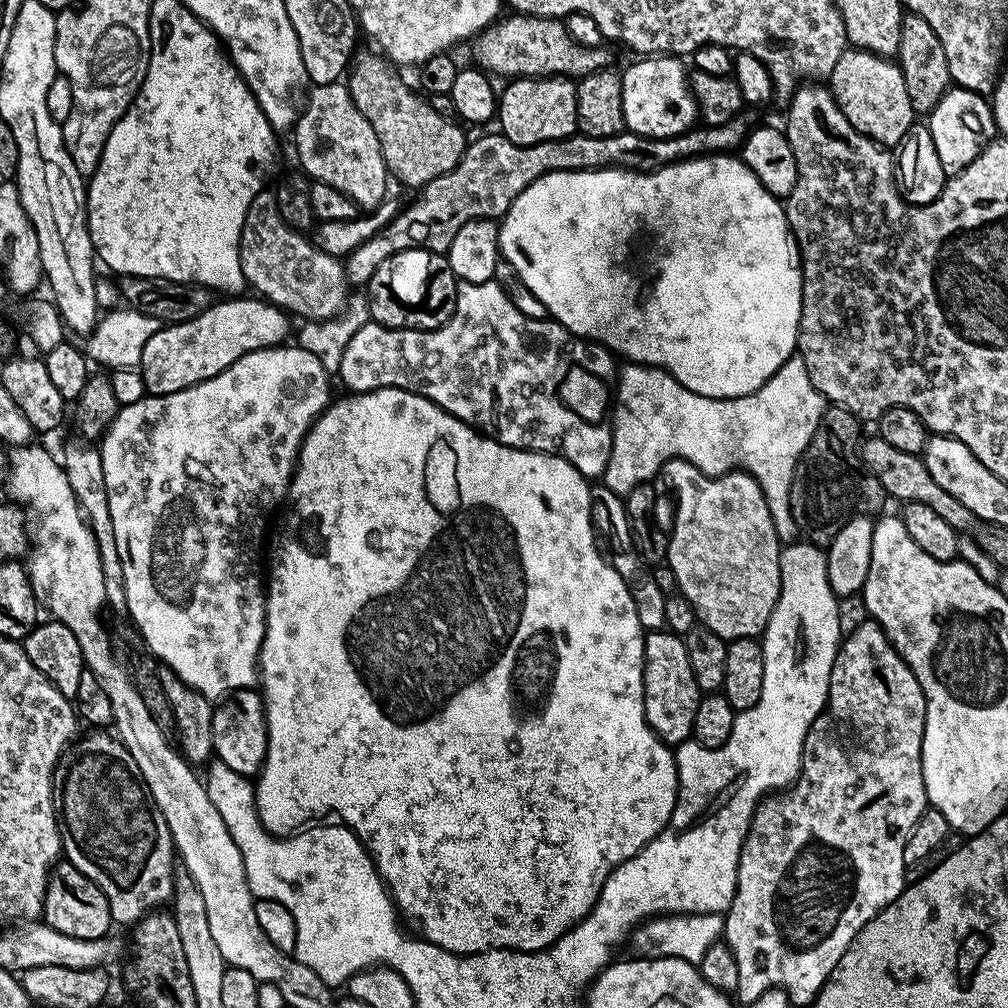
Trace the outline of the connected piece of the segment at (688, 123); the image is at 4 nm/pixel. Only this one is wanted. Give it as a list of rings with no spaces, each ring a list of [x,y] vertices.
[[[648,54],[620,72],[622,114],[627,131],[646,138],[670,138],[689,131],[697,123],[698,105],[688,84],[685,61],[671,54]]]

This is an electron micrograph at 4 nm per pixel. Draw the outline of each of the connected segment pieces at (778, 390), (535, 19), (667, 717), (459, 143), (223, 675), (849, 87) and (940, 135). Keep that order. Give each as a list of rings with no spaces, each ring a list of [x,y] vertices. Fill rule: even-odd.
[[[793,354],[761,388],[754,390],[754,394],[733,400],[694,394],[694,390],[686,390],[686,386],[678,383],[663,368],[625,363],[619,369],[616,381],[612,409],[612,449],[602,482],[614,490],[614,494],[624,498],[630,490],[634,490],[634,486],[651,481],[651,476],[655,472],[657,475],[667,460],[689,460],[697,470],[708,476],[723,476],[726,472],[743,470],[758,482],[766,498],[766,506],[770,506],[776,537],[782,542],[795,541],[798,529],[790,510],[790,486],[796,463],[806,450],[810,438],[814,438],[814,430],[818,430],[818,422],[825,407],[824,395],[817,390],[814,382],[810,382],[810,374],[806,374],[806,362],[802,362],[799,354]]]
[[[508,14],[488,25],[475,37],[472,52],[476,55],[475,63],[489,74],[497,72],[504,78],[531,78],[534,76],[566,76],[579,78],[597,72],[599,68],[609,67],[607,47],[591,48],[582,46],[570,38],[563,19],[551,16],[526,16],[523,14]]]
[[[667,630],[649,631],[644,638],[644,720],[656,737],[669,746],[689,739],[701,695],[694,682],[694,670],[690,670],[690,658],[686,658],[683,639]]]
[[[360,50],[351,57],[346,83],[354,106],[362,110],[366,122],[374,126],[374,134],[378,134],[378,146],[382,146],[382,158],[389,173],[409,184],[412,190],[419,190],[458,166],[466,147],[465,129],[455,119],[438,114],[436,107],[398,73],[393,63],[379,51]]]
[[[277,346],[274,348],[263,348],[257,352],[247,352],[242,358],[238,358],[238,362],[234,362],[226,370],[222,370],[214,378],[198,382],[194,386],[190,386],[186,390],[178,390],[174,394],[166,394],[165,396],[149,396],[144,395],[142,399],[133,404],[123,405],[120,413],[112,419],[112,424],[104,433],[99,441],[100,457],[102,458],[102,474],[106,474],[106,498],[110,498],[110,518],[114,522],[114,540],[118,546],[118,556],[122,558],[122,573],[125,578],[126,602],[128,603],[127,615],[132,616],[131,623],[137,632],[140,633],[140,639],[144,641],[144,647],[156,657],[157,661],[163,667],[171,670],[174,674],[178,674],[178,678],[182,678],[194,690],[198,690],[209,700],[216,702],[228,695],[229,692],[235,692],[237,688],[256,688],[258,684],[258,665],[260,662],[260,647],[264,641],[264,627],[266,626],[266,568],[260,565],[260,555],[264,552],[264,535],[268,532],[268,519],[276,512],[276,507],[283,505],[288,500],[288,488],[292,485],[292,476],[296,472],[296,462],[300,458],[300,444],[306,438],[306,434],[312,429],[312,423],[316,417],[320,416],[330,403],[330,395],[328,396],[328,380],[330,374],[322,366],[322,362],[318,362],[318,358],[314,358],[314,354],[310,354],[305,348],[299,346]]]
[[[849,46],[834,66],[830,87],[836,105],[842,114],[846,114],[854,130],[881,146],[899,146],[904,143],[904,135],[910,131],[918,115],[911,108],[903,70],[895,59],[875,56],[865,48]]]
[[[955,86],[950,87],[927,114],[926,127],[930,130],[930,138],[934,138],[938,162],[942,162],[942,170],[948,178],[966,170],[966,166],[970,166],[970,162],[974,162],[974,158],[982,154],[982,150],[992,143],[998,132],[991,103],[979,92]]]

